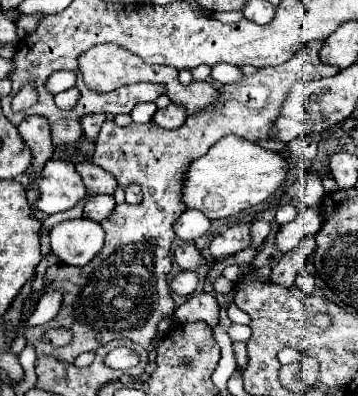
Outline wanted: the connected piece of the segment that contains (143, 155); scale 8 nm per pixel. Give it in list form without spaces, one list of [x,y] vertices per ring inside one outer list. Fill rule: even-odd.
[[[308,43],[290,61],[276,67],[256,69],[252,75],[244,75],[236,83],[228,83],[218,91],[218,99],[198,113],[190,115],[180,129],[162,129],[154,121],[150,123],[130,123],[128,127],[118,127],[114,121],[104,121],[94,151],[94,163],[102,169],[114,173],[116,181],[126,187],[136,183],[142,187],[144,199],[138,205],[116,205],[114,211],[102,221],[106,231],[106,241],[102,251],[86,265],[54,265],[46,273],[46,281],[54,281],[64,291],[64,301],[60,313],[40,325],[26,329],[26,341],[36,347],[36,355],[54,355],[66,363],[84,351],[94,351],[114,339],[132,339],[144,349],[152,351],[152,339],[158,335],[158,323],[174,315],[174,301],[168,287],[168,277],[172,273],[170,245],[174,241],[174,221],[186,211],[182,203],[182,187],[190,163],[208,153],[208,149],[218,143],[224,135],[238,135],[250,141],[270,139],[274,121],[280,115],[290,87],[304,79],[324,79],[338,71],[324,65],[318,59],[322,43]],[[52,327],[64,327],[72,335],[72,341],[64,347],[54,347],[42,341],[42,335]]]

